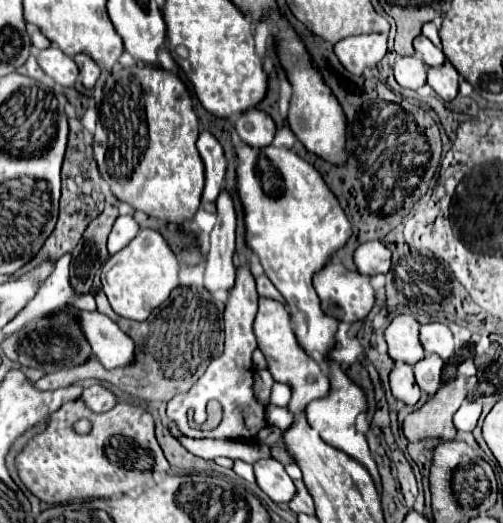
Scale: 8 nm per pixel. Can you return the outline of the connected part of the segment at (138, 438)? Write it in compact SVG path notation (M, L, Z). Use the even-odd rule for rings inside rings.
M76 398L50 414L46 430L36 434L16 456L16 470L22 486L42 502L54 506L72 500L124 494L150 480L152 470L168 470L168 462L156 442L154 418L150 412L132 404L116 404L110 412L94 414L82 398ZM80 418L92 422L90 434L80 436L72 430L72 424Z

